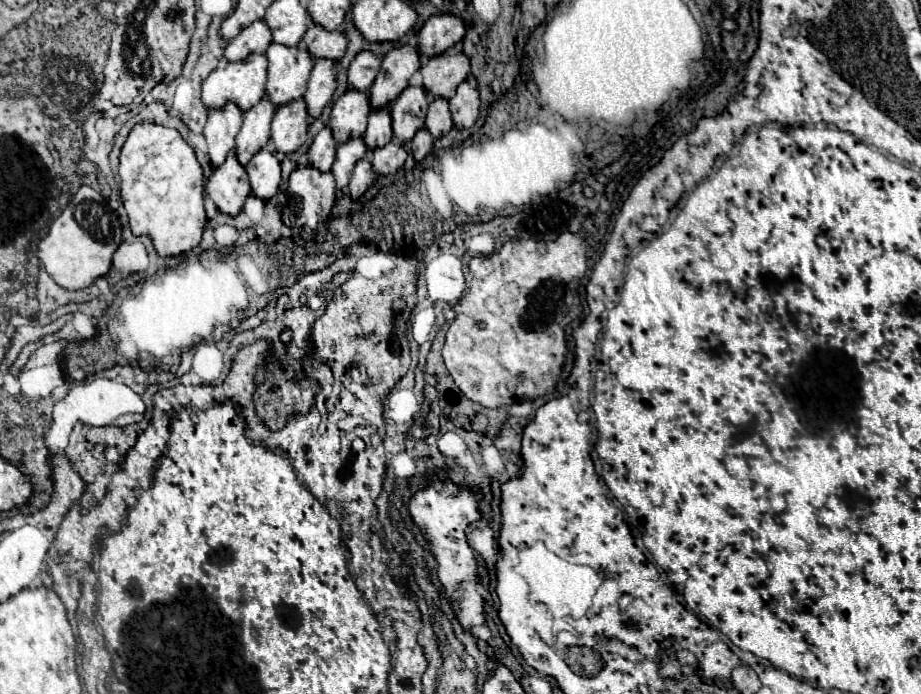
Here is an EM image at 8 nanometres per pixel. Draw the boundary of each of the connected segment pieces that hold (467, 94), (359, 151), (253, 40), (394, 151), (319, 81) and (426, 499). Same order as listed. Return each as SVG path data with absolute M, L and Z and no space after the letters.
M463 81L457 87L457 93L449 99L453 123L459 129L471 127L479 117L479 91L469 81Z
M363 137L349 139L347 143L341 143L337 147L337 157L335 157L335 163L331 167L335 181L337 181L337 191L341 191L349 183L351 169L355 167L355 163L359 159L365 157L365 153L367 153L367 145L363 143Z
M255 21L245 27L235 39L229 39L225 47L227 61L241 61L251 53L265 53L271 43L271 29L263 21Z
M397 141L387 143L387 147L375 147L373 157L371 157L371 165L373 171L379 175L389 175L395 173L407 159L407 151L403 149L403 145L399 145Z
M317 59L309 77L309 87L303 95L307 103L307 113L319 117L323 107L331 101L337 89L337 75L335 75L335 61L331 59Z
M443 483L441 493L429 485L427 489L415 493L409 503L409 513L411 513L413 521L421 527L421 531L433 545L439 579L441 579L447 595L455 597L455 595L463 593L461 601L453 601L453 609L463 627L473 627L473 625L485 623L483 597L475 591L475 587L477 587L475 557L473 557L473 549L467 545L467 539L465 539L467 525L481 517L477 501L479 501L479 495L475 495L471 491L461 491L455 483Z

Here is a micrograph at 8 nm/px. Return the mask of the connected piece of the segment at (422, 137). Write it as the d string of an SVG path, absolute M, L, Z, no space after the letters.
M423 127L423 129L419 129L417 133L415 133L415 137L413 137L413 141L411 141L411 151L413 151L413 157L415 157L415 161L419 163L429 151L431 151L431 147L433 147L433 139L431 139L431 133Z

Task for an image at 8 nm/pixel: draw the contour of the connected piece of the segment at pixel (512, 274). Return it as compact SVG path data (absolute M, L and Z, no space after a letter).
M561 233L555 241L511 239L493 255L471 259L471 287L453 307L457 317L449 325L443 345L445 367L465 397L495 409L555 389L567 353L565 327L581 315L577 285L587 271L586 251L585 243L575 233Z

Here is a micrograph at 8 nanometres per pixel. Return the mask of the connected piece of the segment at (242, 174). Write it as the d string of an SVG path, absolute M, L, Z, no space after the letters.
M231 151L225 163L219 165L209 177L207 195L223 213L237 215L249 193L251 193L251 185L247 183L247 171L237 161L235 151Z

